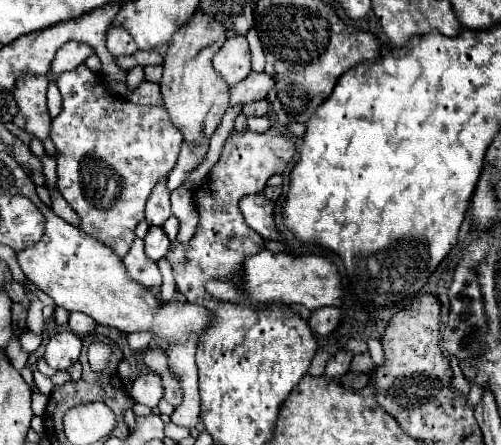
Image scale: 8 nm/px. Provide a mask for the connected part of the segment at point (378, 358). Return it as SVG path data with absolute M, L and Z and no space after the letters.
M369 338L367 340L367 344L370 356L374 364L381 365L385 361L381 342L377 339Z

